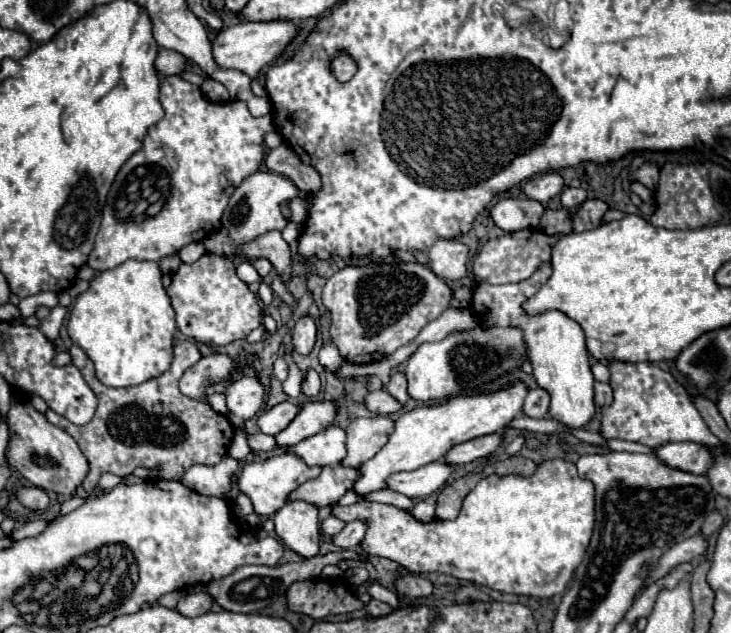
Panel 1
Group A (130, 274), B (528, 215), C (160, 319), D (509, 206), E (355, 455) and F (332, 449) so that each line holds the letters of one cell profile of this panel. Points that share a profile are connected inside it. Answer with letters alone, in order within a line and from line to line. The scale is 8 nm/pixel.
A C
B D
E
F

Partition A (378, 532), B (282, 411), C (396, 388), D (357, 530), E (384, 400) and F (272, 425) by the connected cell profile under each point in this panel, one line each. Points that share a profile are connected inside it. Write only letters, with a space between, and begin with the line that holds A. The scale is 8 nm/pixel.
A
B F
C
D
E

